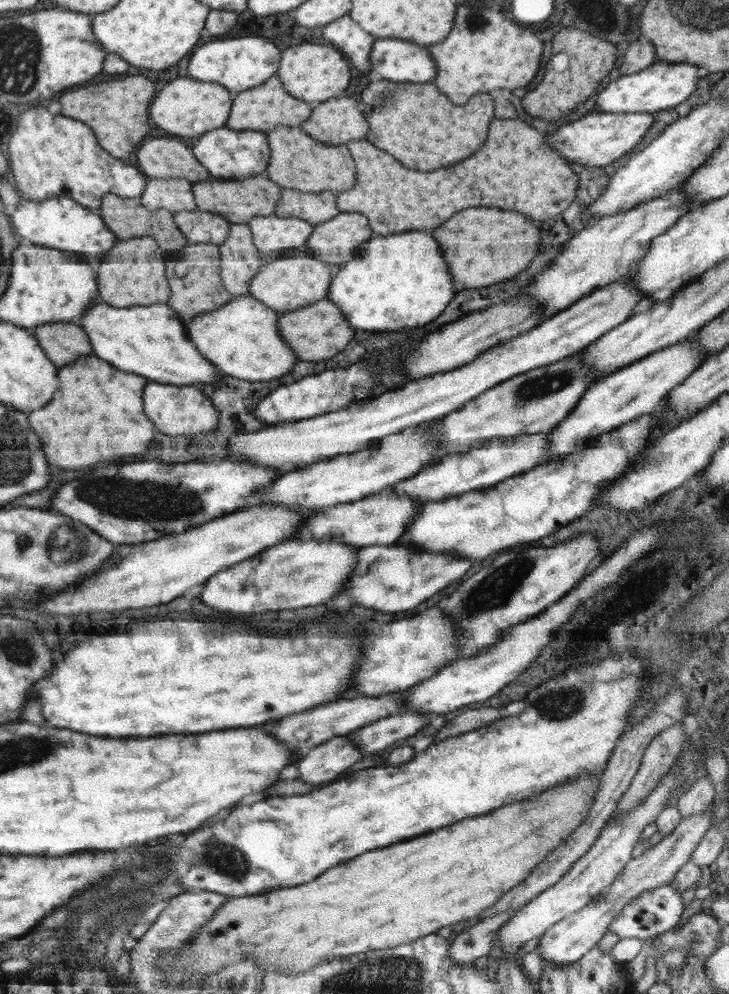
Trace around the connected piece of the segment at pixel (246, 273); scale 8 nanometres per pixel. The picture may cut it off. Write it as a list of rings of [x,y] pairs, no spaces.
[[[231,224],[227,239],[220,244],[221,280],[233,298],[247,296],[252,277],[258,274],[262,261],[248,224]]]

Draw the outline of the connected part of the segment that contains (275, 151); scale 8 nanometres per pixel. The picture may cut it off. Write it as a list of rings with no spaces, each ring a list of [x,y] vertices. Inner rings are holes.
[[[277,126],[266,133],[271,159],[265,175],[284,188],[302,192],[332,191],[337,194],[356,184],[356,168],[347,146],[324,144],[308,136],[300,126]]]

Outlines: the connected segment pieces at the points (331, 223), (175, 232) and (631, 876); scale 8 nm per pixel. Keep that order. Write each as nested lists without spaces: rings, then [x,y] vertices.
[[[339,212],[330,220],[313,225],[305,245],[312,249],[314,258],[342,267],[356,256],[372,234],[369,220],[362,213]]]
[[[109,193],[104,196],[99,214],[107,221],[108,228],[111,228],[112,232],[116,232],[116,236],[119,236],[120,240],[149,236],[149,238],[159,241],[160,248],[165,253],[183,250],[188,245],[187,238],[182,234],[182,231],[173,219],[173,212],[162,208],[158,210],[148,209],[139,197],[131,199]]]
[[[713,803],[708,810],[698,816],[688,816],[664,837],[659,843],[650,847],[643,855],[630,859],[621,872],[617,875],[610,887],[604,888],[600,899],[596,903],[590,902],[580,910],[569,914],[546,929],[537,945],[536,952],[542,960],[549,960],[554,964],[572,963],[580,960],[607,932],[607,926],[617,914],[623,910],[624,905],[636,900],[638,894],[656,890],[668,884],[676,876],[676,872],[682,868],[691,858],[698,843],[710,829]]]

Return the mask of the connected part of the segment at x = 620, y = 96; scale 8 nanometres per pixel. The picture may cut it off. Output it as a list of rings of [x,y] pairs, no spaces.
[[[652,64],[640,72],[620,76],[598,92],[598,108],[613,113],[650,113],[676,106],[693,95],[701,79],[702,70],[693,64]]]

